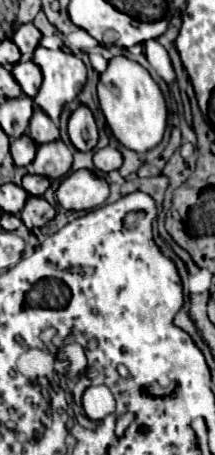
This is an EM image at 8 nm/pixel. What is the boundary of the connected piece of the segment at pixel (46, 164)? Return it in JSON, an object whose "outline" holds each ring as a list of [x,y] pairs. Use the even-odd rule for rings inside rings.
{"outline":[[[62,140],[38,146],[38,154],[32,162],[32,172],[46,178],[64,178],[72,166],[72,152]]]}

